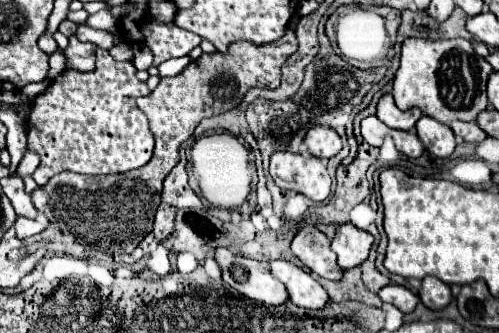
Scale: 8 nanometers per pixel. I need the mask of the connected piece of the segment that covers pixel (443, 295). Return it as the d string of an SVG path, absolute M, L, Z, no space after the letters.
M424 278L422 286L418 290L418 296L420 296L422 304L430 310L442 310L452 300L448 284L444 284L442 280L436 280L436 278Z

